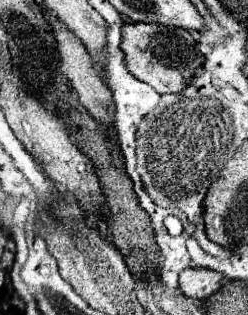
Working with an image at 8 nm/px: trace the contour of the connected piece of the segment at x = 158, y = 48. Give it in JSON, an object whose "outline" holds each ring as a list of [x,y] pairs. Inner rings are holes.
{"outline":[[[126,22],[122,28],[122,50],[130,72],[156,88],[160,94],[178,94],[186,88],[186,82],[194,78],[194,72],[202,68],[202,52],[196,48],[196,40],[188,30],[168,28],[160,24]]]}

